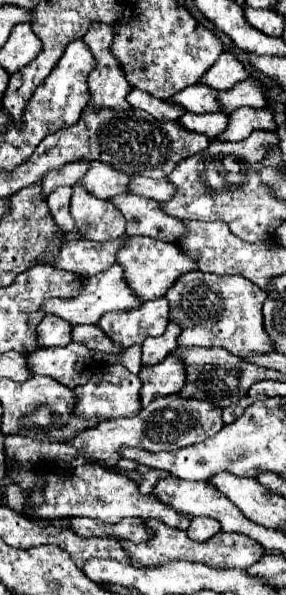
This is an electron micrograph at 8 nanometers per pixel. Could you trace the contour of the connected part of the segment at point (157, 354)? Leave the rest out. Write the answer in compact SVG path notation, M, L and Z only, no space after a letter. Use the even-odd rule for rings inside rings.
M173 320L169 322L165 334L157 338L147 338L143 342L143 364L159 364L177 348L177 336L181 334L181 326Z

